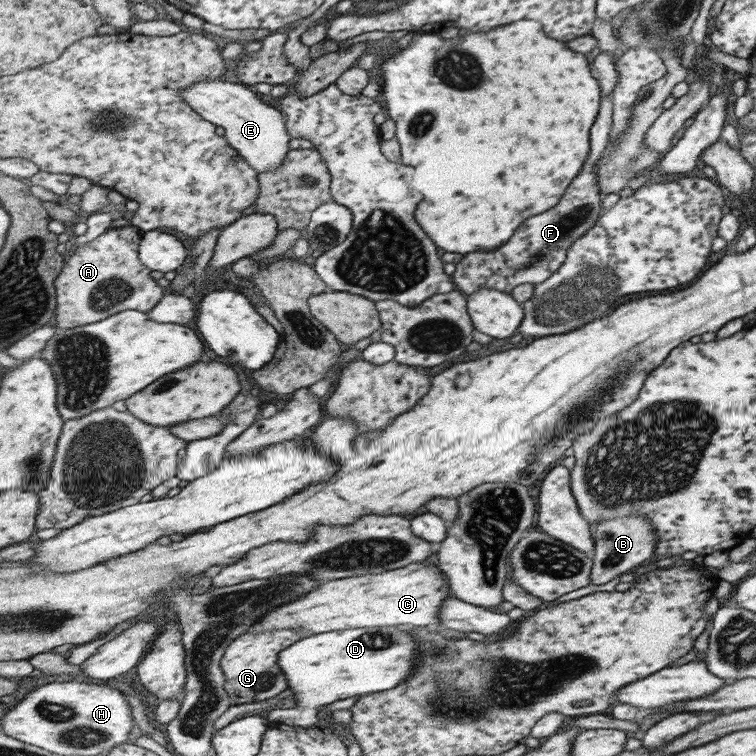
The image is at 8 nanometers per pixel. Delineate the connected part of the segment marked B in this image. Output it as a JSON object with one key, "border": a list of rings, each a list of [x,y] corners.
{"border":[[[631,516],[631,518],[617,518],[617,520],[602,520],[593,526],[593,535],[596,542],[596,548],[593,552],[594,568],[591,573],[592,584],[609,584],[611,580],[620,577],[643,564],[645,560],[654,556],[656,546],[658,545],[658,536],[656,528],[649,524],[645,516]]]}

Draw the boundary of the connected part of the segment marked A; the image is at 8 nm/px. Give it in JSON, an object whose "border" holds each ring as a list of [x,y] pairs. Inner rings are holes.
{"border":[[[132,224],[128,227],[107,229],[103,234],[70,256],[56,280],[58,307],[56,326],[59,329],[70,329],[99,322],[126,310],[140,310],[148,313],[166,295],[166,290],[151,278],[151,269],[143,264],[139,248],[145,232]]]}

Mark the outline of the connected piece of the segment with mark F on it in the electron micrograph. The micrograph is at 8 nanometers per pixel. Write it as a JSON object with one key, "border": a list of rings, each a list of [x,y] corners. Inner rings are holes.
{"border":[[[613,94],[602,98],[601,110],[595,121],[595,130],[591,132],[591,154],[587,166],[581,170],[579,178],[570,184],[567,192],[556,207],[545,212],[533,215],[519,226],[519,230],[505,246],[495,252],[475,252],[467,254],[455,271],[455,280],[458,288],[468,296],[479,292],[480,289],[496,288],[509,294],[523,284],[538,285],[551,278],[557,270],[562,268],[567,260],[568,252],[575,242],[585,237],[596,225],[596,222],[609,210],[603,206],[602,197],[605,195],[597,179],[597,165],[601,158],[608,154],[609,140],[614,125]]]}

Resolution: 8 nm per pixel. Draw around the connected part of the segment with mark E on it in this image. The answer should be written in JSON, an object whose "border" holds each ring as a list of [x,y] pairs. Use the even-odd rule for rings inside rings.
{"border":[[[219,78],[198,82],[182,90],[180,95],[183,102],[189,103],[195,112],[215,126],[222,127],[230,145],[239,150],[243,161],[257,170],[259,174],[277,171],[292,151],[291,134],[287,132],[288,118],[285,118],[278,108],[261,102],[257,94],[249,90],[247,85]]]}

